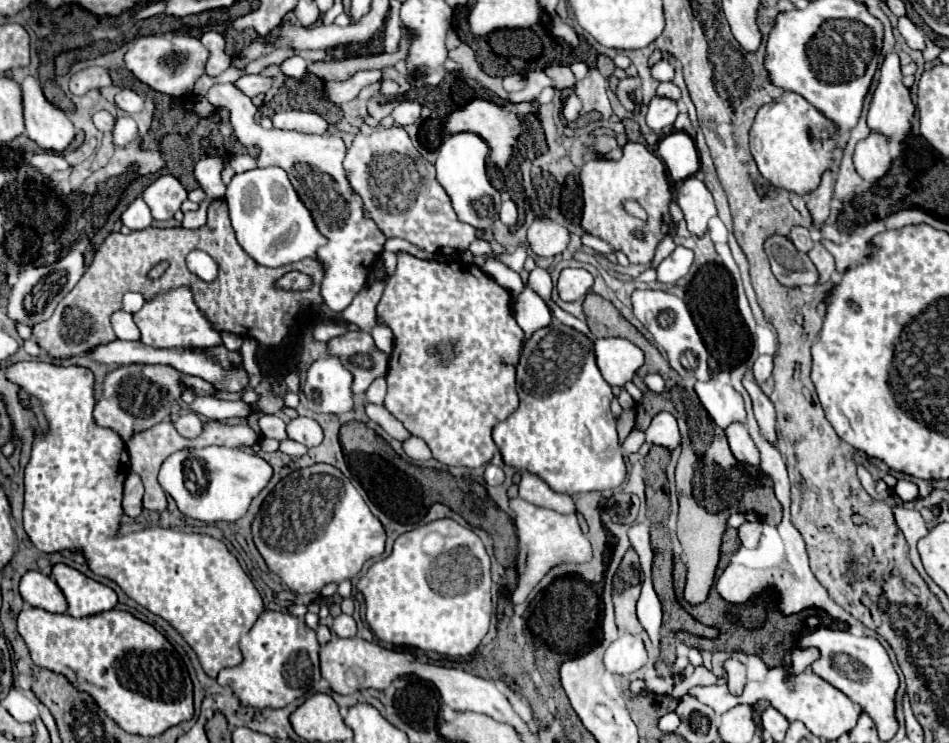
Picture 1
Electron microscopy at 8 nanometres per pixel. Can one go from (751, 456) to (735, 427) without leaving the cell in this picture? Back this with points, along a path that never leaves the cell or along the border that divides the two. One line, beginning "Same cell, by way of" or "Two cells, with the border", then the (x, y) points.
Same cell, by way of (743, 442)

